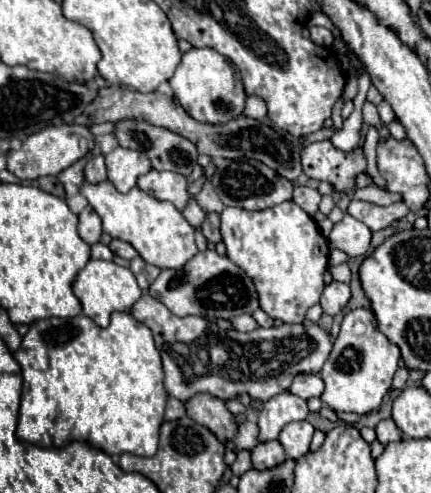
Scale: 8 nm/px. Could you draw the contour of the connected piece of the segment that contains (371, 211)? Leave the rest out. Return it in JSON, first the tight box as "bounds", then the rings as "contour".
{"bounds":[347,201,411,231],"contour":[[[351,201],[347,213],[351,217],[355,217],[357,221],[365,223],[371,231],[381,231],[381,229],[389,227],[393,221],[407,217],[411,211],[401,201],[393,203],[389,207],[381,207],[381,205],[373,205],[373,203],[365,203],[365,201]]]}

